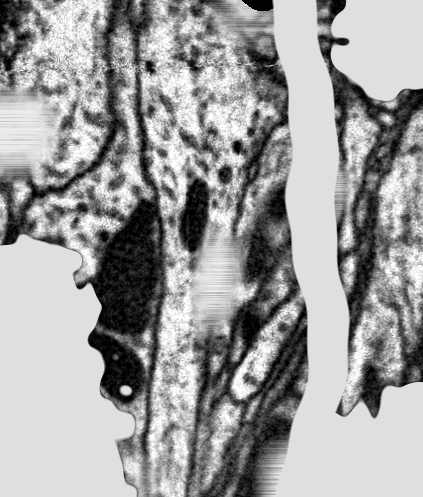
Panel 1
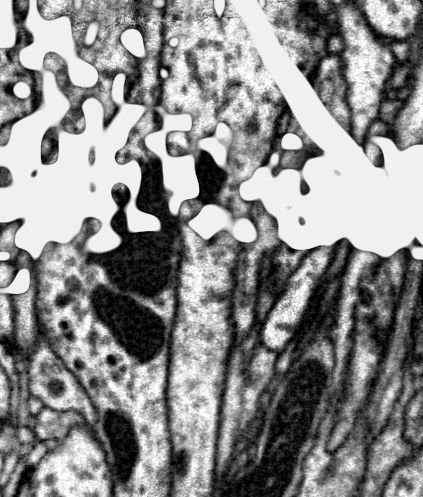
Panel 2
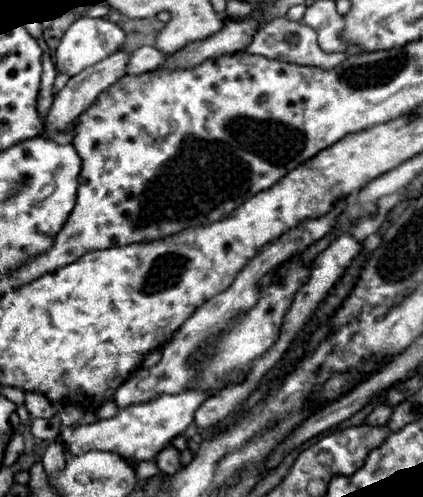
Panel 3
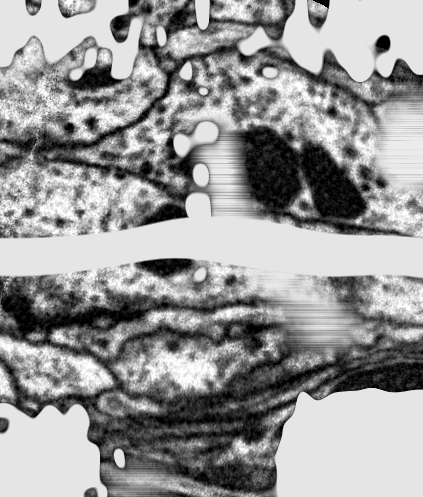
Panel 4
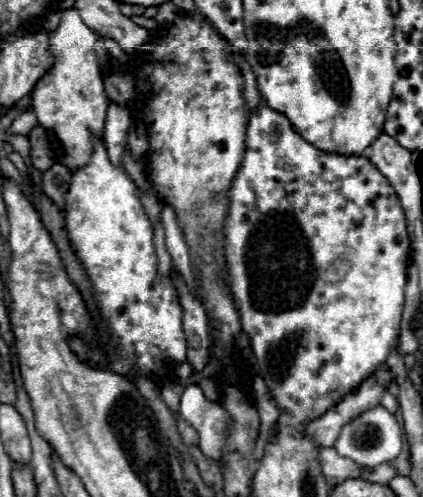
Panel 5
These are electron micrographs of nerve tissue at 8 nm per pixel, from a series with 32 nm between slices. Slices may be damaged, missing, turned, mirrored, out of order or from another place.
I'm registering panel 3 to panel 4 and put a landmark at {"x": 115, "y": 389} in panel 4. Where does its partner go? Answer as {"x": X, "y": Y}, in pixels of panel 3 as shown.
{"x": 202, "y": 403}

